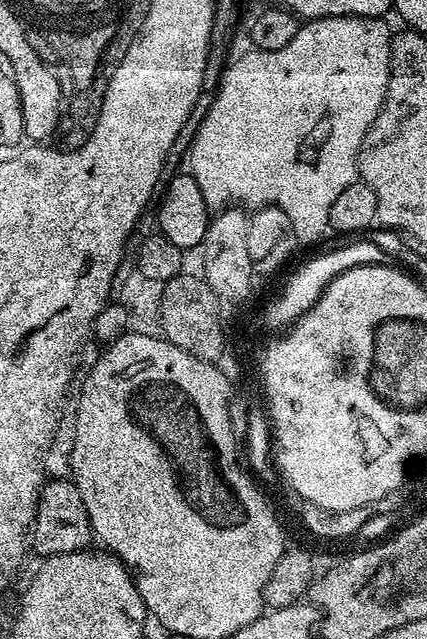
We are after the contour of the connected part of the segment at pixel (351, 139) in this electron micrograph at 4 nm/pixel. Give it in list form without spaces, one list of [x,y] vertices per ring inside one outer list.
[[[334,16],[333,18],[314,18],[305,21],[301,25],[298,36],[286,44],[286,48],[277,50],[249,49],[249,54],[244,54],[236,63],[234,61],[227,67],[223,81],[215,91],[216,99],[209,114],[205,116],[204,123],[193,140],[195,149],[195,170],[198,180],[198,188],[202,188],[202,196],[210,208],[224,208],[229,204],[239,204],[241,207],[263,208],[265,206],[277,206],[284,210],[292,225],[292,231],[297,243],[316,242],[324,233],[329,233],[330,207],[334,200],[352,182],[357,181],[358,167],[356,157],[360,154],[362,140],[374,124],[378,112],[384,107],[384,97],[388,91],[388,71],[392,64],[392,36],[393,27],[387,26],[384,18],[351,18],[350,16]]]

